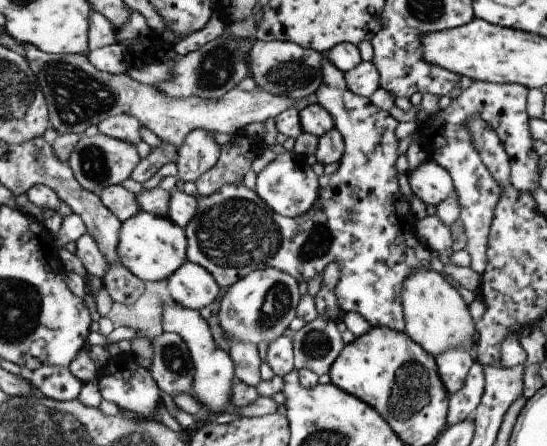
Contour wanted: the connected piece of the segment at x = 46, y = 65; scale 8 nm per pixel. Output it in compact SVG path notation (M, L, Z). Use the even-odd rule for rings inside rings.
M16 43L21 45L25 52L26 63L46 102L49 125L58 134L84 134L90 125L96 125L117 115L128 115L138 118L143 127L154 133L158 139L172 144L177 151L183 139L193 129L234 135L250 123L264 123L268 118L274 119L280 112L289 108L300 111L310 105L307 97L282 98L262 92L256 86L248 92L238 87L232 88L218 100L201 100L194 96L170 98L158 92L157 86L140 84L126 73L114 75L98 71L82 53L54 55L41 52L32 44Z

